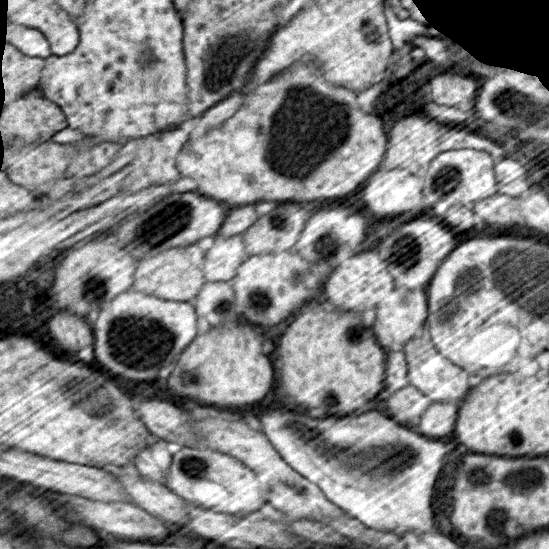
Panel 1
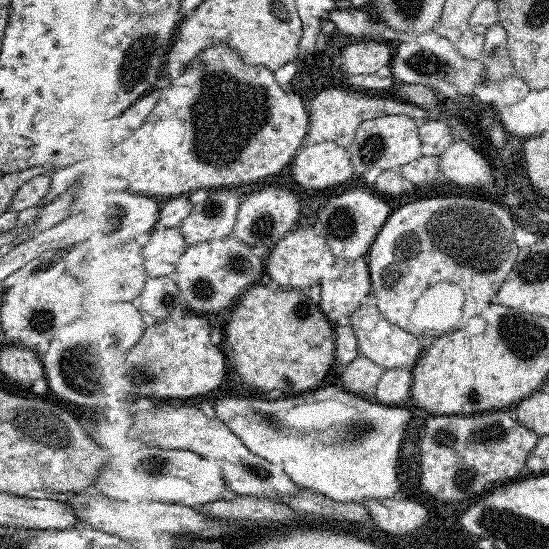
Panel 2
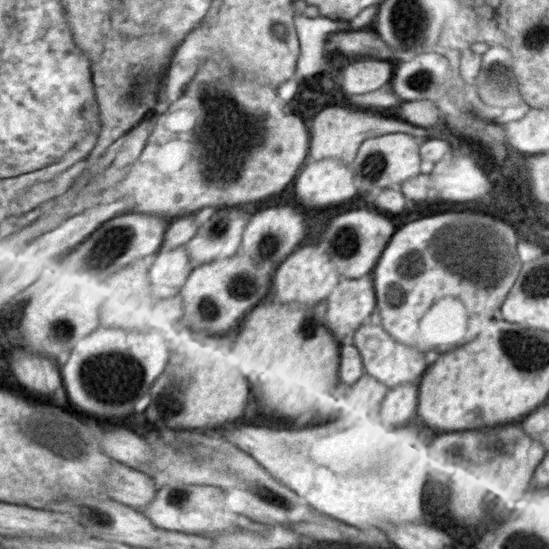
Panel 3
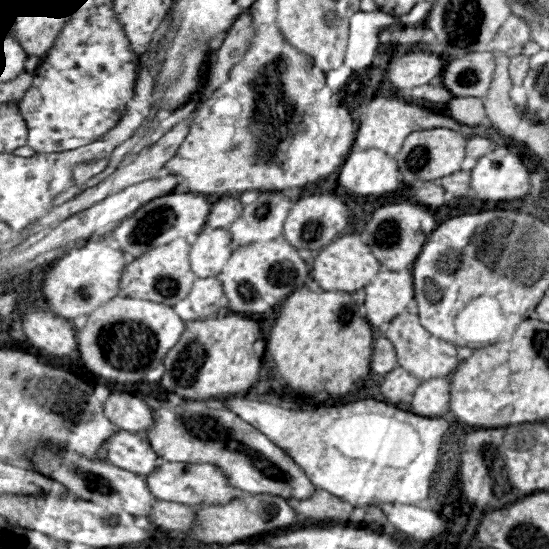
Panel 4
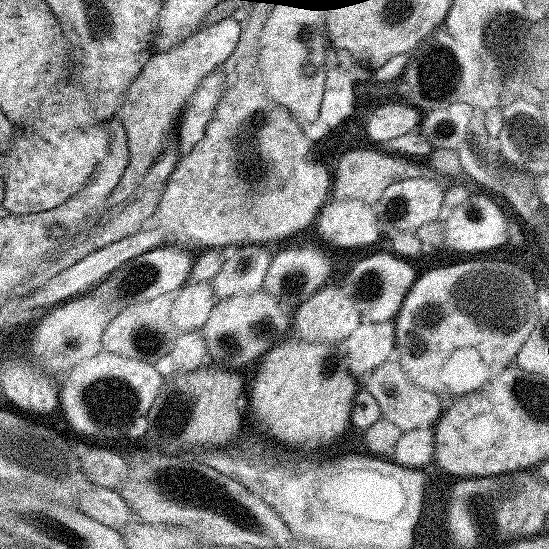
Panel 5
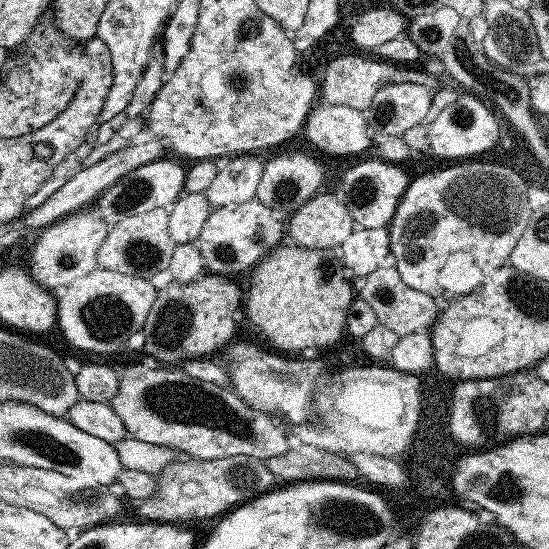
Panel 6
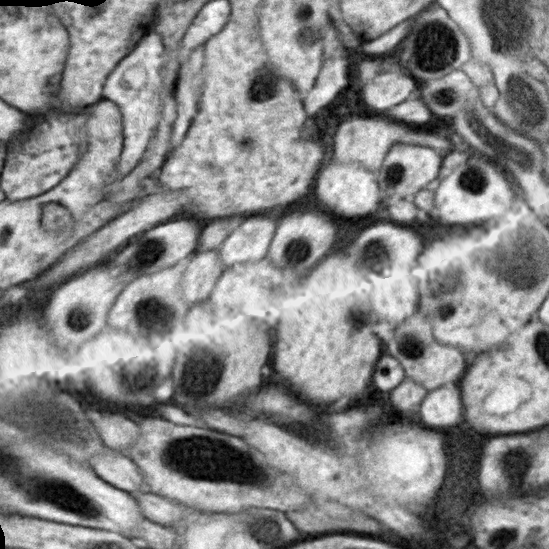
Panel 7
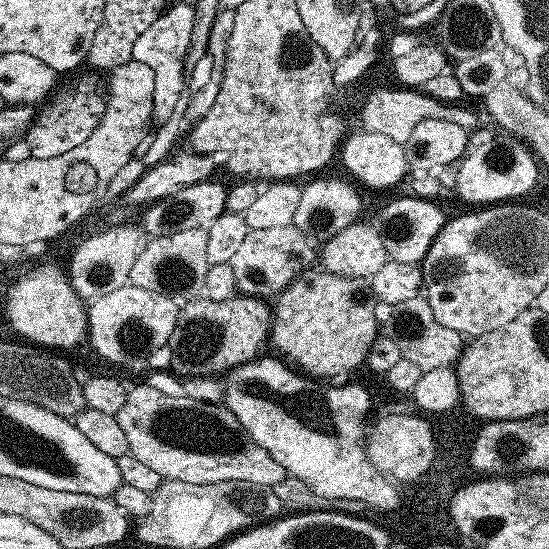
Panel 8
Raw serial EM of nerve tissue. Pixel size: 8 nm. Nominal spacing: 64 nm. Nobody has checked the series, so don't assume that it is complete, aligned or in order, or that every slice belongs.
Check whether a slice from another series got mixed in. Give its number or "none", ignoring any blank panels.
none

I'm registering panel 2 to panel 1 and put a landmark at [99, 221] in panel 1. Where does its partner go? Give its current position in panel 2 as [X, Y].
[36, 255]

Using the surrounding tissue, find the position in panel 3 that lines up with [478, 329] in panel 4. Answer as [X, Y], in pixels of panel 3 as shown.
[444, 330]

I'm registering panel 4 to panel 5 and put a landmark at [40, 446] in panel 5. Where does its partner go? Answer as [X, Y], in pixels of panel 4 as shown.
[58, 385]

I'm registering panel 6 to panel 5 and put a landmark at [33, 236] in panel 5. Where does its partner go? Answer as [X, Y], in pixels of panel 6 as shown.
[22, 157]

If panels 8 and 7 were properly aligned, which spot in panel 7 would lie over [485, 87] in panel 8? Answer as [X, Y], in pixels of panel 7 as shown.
[456, 108]

